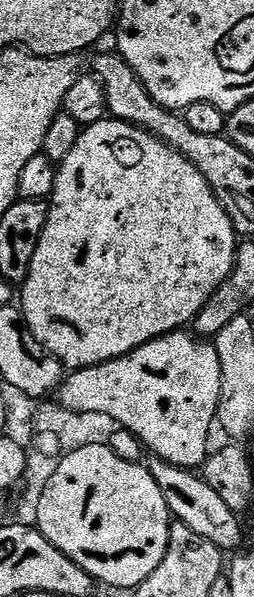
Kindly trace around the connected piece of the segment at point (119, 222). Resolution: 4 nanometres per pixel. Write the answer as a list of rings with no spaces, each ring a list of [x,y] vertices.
[[[108,116],[102,122],[83,127],[78,144],[74,144],[74,152],[70,152],[70,156],[66,156],[66,160],[59,163],[48,208],[48,219],[38,248],[34,252],[28,278],[22,284],[24,319],[38,344],[45,346],[65,367],[97,366],[126,356],[147,342],[152,342],[164,334],[177,333],[191,324],[198,312],[202,312],[204,305],[214,297],[218,287],[232,275],[237,249],[238,235],[232,227],[230,216],[214,196],[202,172],[198,172],[198,168],[194,168],[194,164],[190,164],[190,160],[186,160],[175,148],[167,146],[147,130],[132,126],[128,122],[117,122],[115,118]]]

